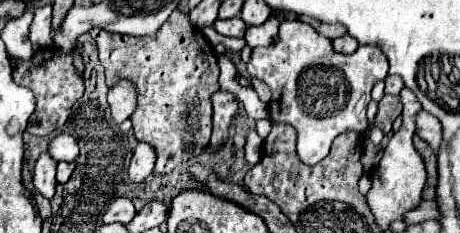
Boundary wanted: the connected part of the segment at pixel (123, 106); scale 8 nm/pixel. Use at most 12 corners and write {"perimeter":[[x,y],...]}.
{"perimeter":[[119,82],[107,100],[121,124],[135,110],[135,88]]}

